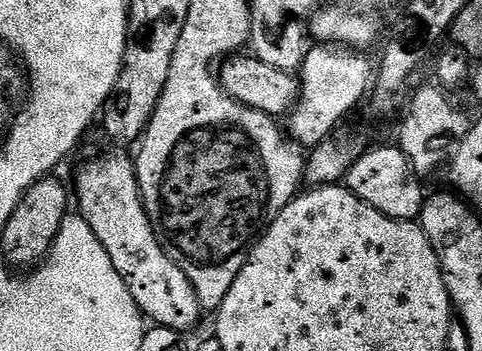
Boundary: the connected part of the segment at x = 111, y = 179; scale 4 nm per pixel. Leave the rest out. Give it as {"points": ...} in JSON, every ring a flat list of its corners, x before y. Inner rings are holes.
{"points":[[106,153,90,161,78,173,77,212,96,231,96,239,104,243,104,251,112,258,112,267,120,271,120,279,128,287,143,318,150,317,155,326,175,329,186,335,198,325,198,316,204,313,196,291,180,271,180,267,166,254,158,234,146,214,138,186,135,162,126,153]]}

